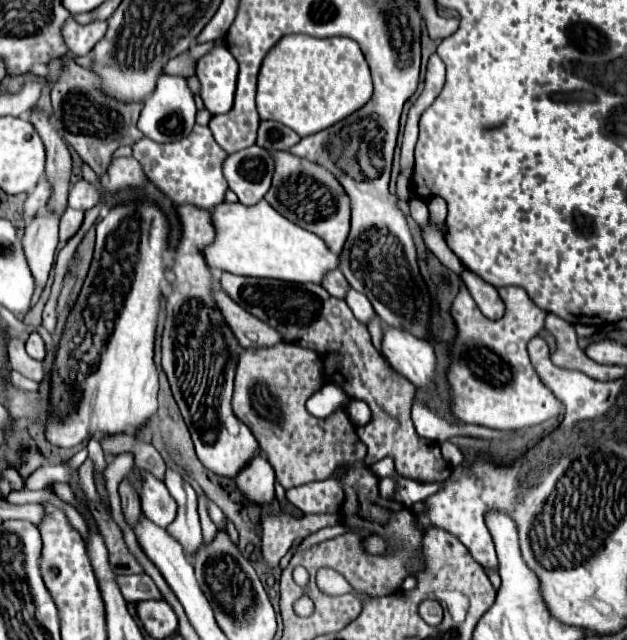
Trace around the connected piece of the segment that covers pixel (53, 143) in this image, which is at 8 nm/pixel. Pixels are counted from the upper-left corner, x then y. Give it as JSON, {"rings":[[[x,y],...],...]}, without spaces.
{"rings":[[[34,110],[28,114],[28,120],[34,124],[36,132],[40,134],[44,148],[46,148],[46,174],[44,178],[52,186],[52,194],[48,198],[46,210],[54,214],[62,214],[66,210],[66,198],[70,190],[70,152],[62,136],[52,128],[48,118]]]}

